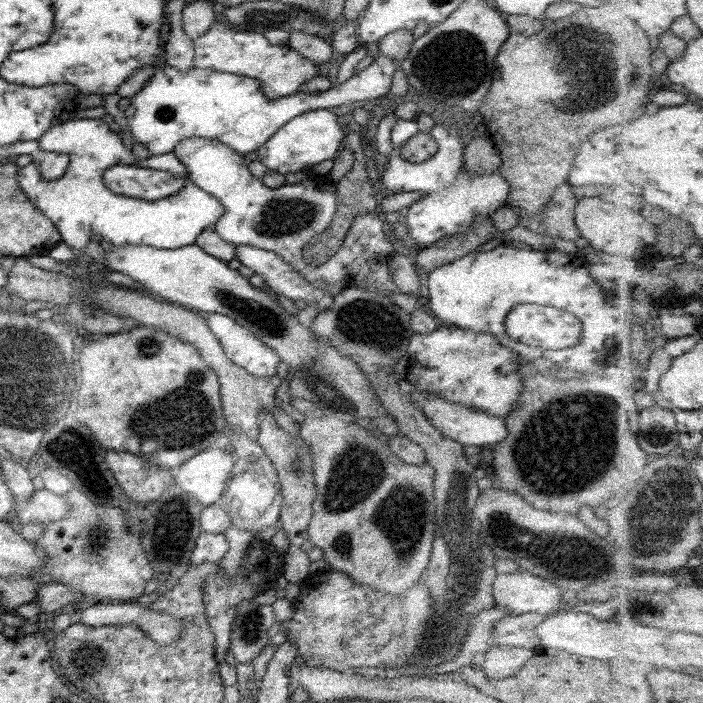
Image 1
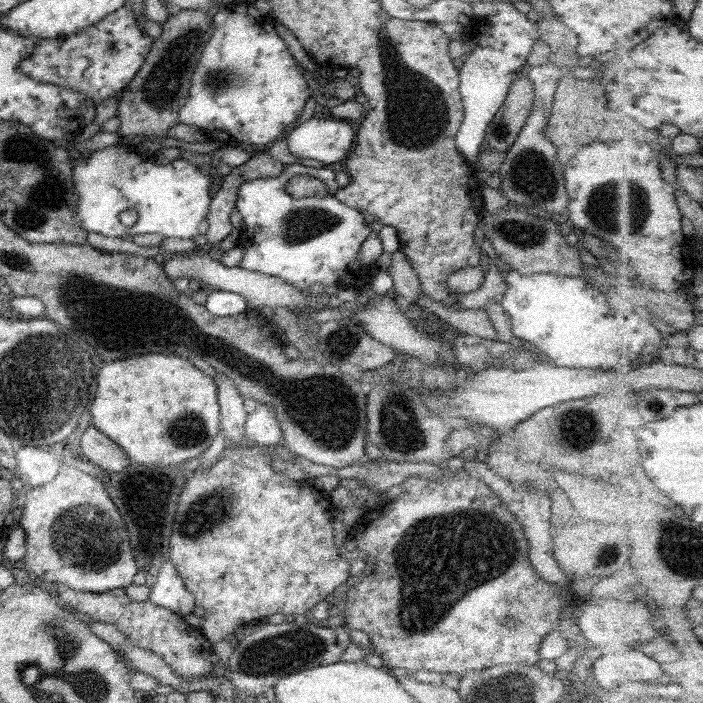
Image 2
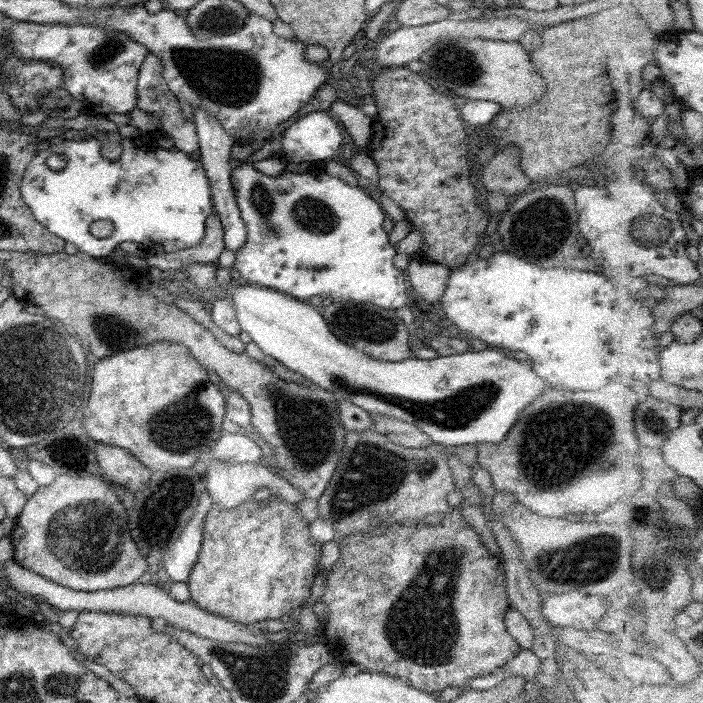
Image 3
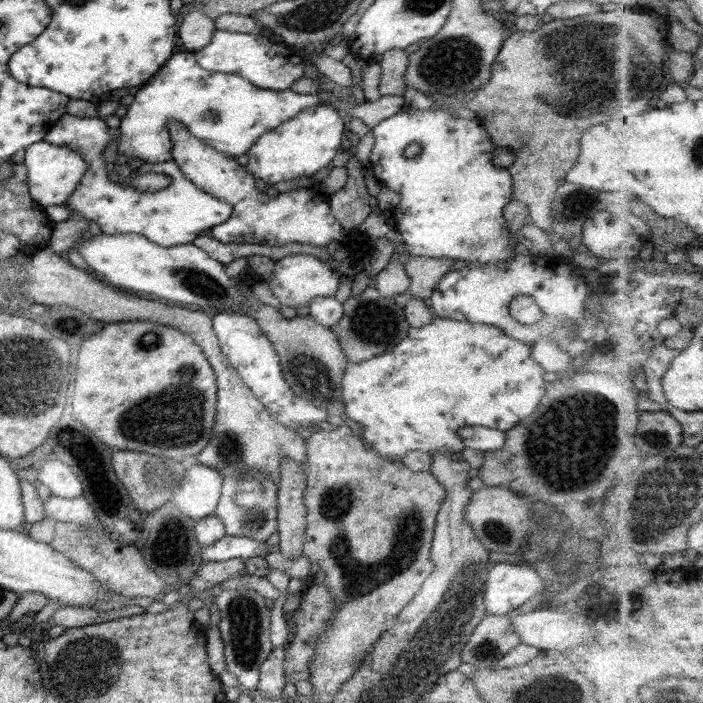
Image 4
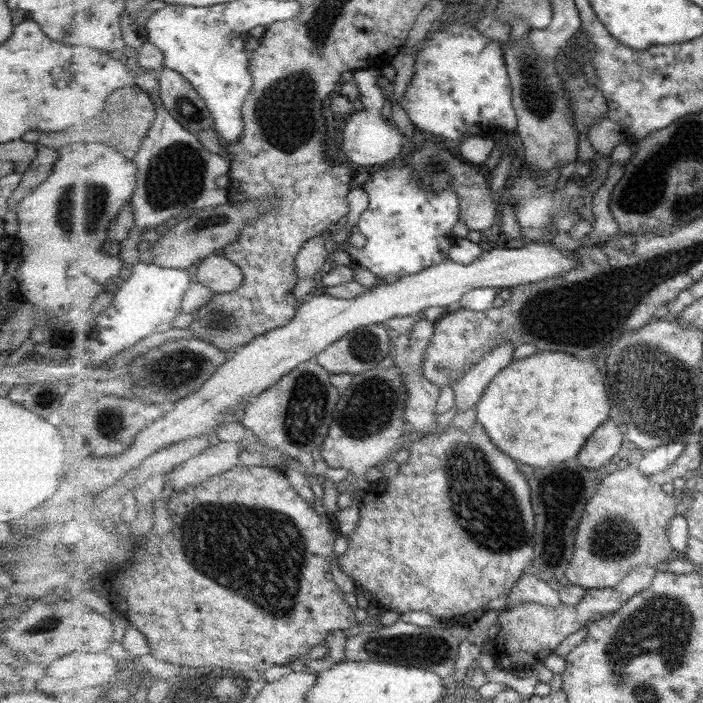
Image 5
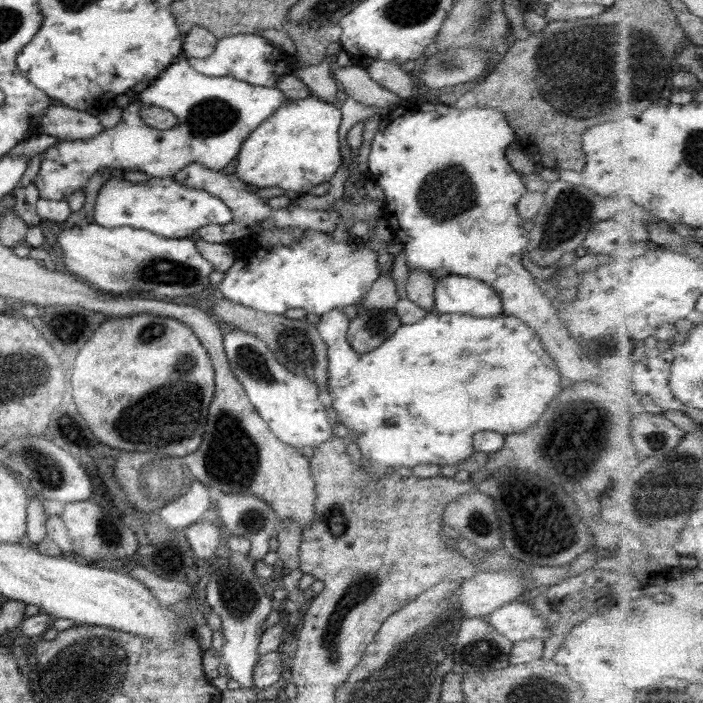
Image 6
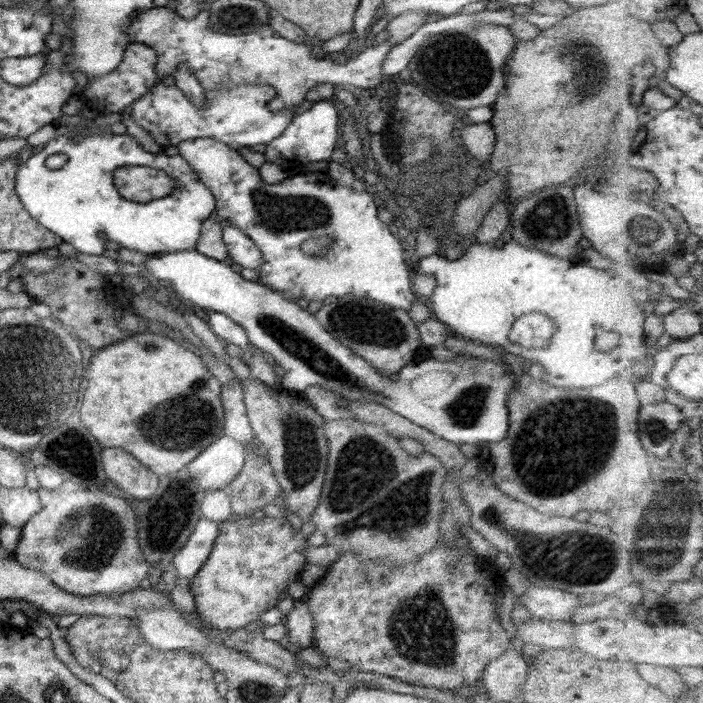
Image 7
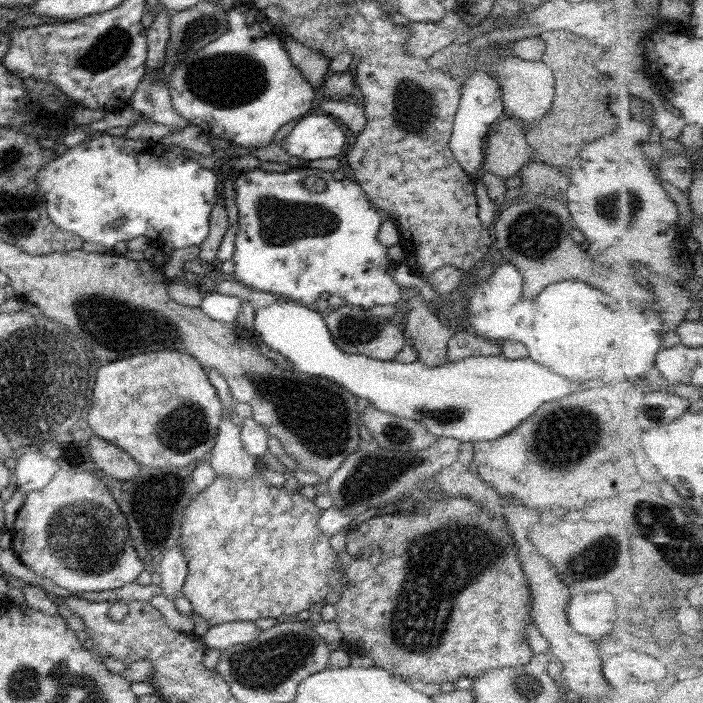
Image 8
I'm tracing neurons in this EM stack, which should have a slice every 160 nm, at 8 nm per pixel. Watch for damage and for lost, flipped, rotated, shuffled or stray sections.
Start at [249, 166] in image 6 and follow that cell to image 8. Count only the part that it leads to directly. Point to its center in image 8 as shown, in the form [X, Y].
[317, 137]

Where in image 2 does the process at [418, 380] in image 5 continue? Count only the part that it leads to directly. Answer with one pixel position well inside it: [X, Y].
[261, 428]

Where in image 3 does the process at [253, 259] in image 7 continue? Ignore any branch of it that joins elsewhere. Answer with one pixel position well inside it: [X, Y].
[214, 144]

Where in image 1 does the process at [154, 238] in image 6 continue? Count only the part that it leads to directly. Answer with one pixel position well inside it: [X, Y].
[188, 276]

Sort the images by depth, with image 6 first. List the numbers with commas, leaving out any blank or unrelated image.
6, 4, 1, 7, 3, 8, 2, 5

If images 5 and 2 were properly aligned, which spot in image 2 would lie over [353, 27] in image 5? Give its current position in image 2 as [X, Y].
[349, 27]

